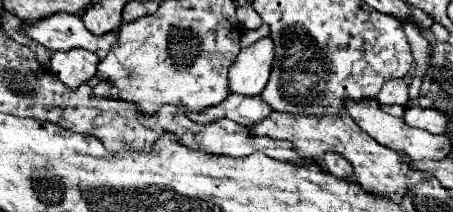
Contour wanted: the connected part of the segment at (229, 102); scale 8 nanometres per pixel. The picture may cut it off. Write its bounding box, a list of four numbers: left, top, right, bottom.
[187,94,273,126]

